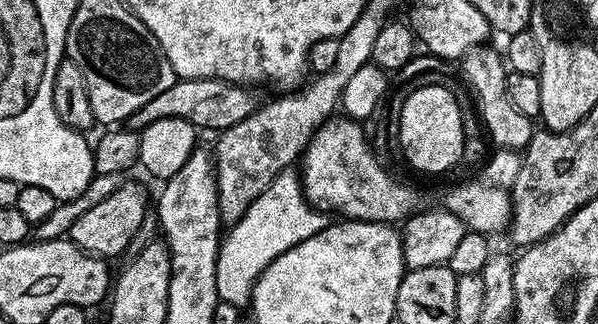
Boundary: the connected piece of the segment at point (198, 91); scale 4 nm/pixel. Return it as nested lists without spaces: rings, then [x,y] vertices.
[[[175,78],[173,85],[169,89],[164,89],[160,97],[152,97],[148,105],[143,105],[142,108],[136,109],[136,113],[132,113],[128,127],[129,130],[141,133],[148,125],[152,125],[152,121],[160,121],[164,117],[180,117],[187,119],[193,127],[203,132],[221,133],[232,125],[240,125],[244,117],[252,117],[252,113],[264,99],[258,91],[261,90],[250,85],[229,83],[223,79]]]

